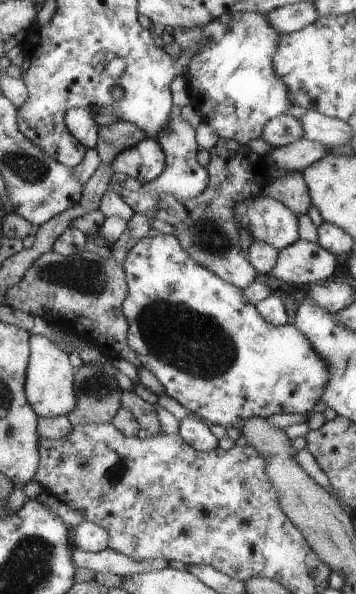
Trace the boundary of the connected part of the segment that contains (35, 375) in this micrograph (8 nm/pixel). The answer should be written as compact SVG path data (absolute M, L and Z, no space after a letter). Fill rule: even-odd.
M40 334L30 335L30 359L26 370L24 393L26 401L38 418L67 416L75 410L77 400L75 369L71 366L69 356L50 338Z

